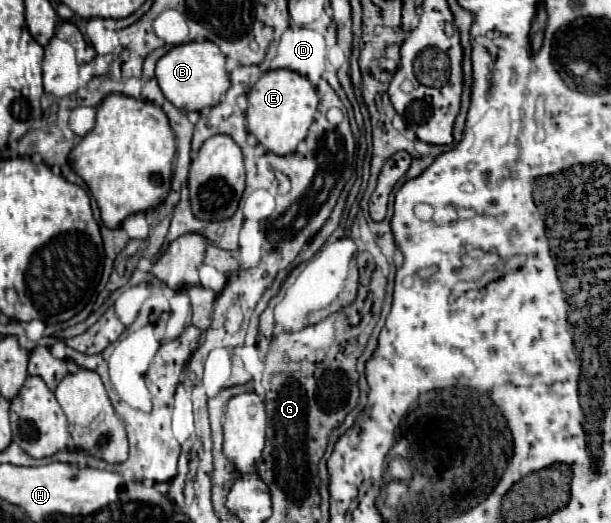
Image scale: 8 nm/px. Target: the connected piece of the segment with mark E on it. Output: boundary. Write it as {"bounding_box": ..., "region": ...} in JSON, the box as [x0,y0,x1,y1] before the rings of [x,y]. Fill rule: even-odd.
{"bounding_box":[247,38,319,156],"region":[[[278,38],[269,46],[269,72],[265,72],[257,84],[249,90],[247,100],[247,130],[257,138],[259,144],[277,156],[293,154],[297,144],[307,136],[307,130],[313,122],[319,98],[309,80],[297,72],[283,68],[270,70],[270,63],[277,56]]]}

